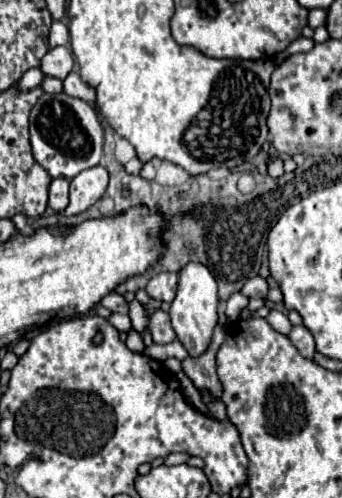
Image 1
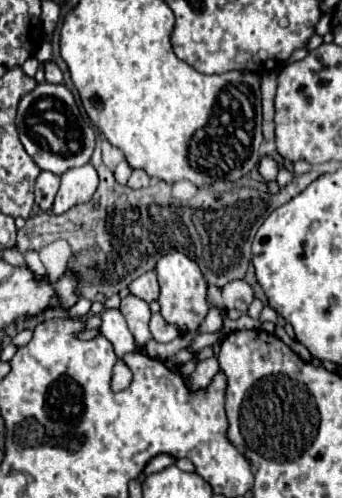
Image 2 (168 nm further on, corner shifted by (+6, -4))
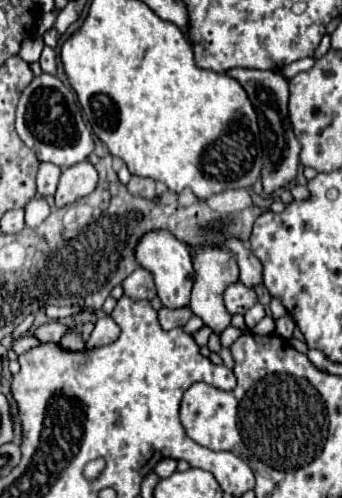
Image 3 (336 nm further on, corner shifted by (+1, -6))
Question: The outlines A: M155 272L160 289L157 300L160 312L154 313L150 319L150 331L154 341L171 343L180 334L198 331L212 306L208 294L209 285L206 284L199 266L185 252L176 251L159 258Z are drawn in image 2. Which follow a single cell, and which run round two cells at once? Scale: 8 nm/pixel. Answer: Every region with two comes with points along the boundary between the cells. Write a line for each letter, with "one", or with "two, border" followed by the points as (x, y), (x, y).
A: two, border (160, 312), (161, 316), (167, 322), (173, 324), (181, 333)

